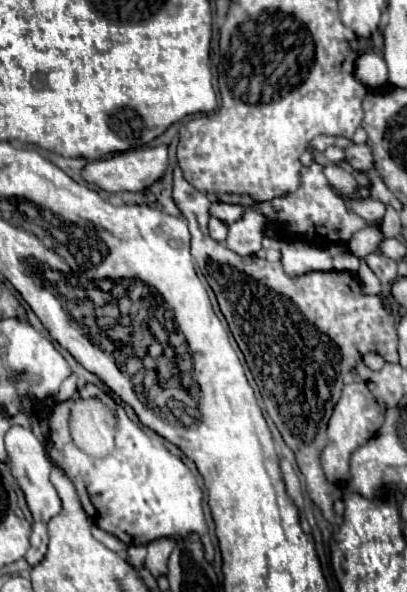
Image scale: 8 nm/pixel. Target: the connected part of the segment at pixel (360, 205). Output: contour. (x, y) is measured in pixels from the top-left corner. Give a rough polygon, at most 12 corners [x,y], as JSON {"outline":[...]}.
{"outline":[[363,198],[347,200],[347,206],[367,222],[381,222],[385,204]]}

